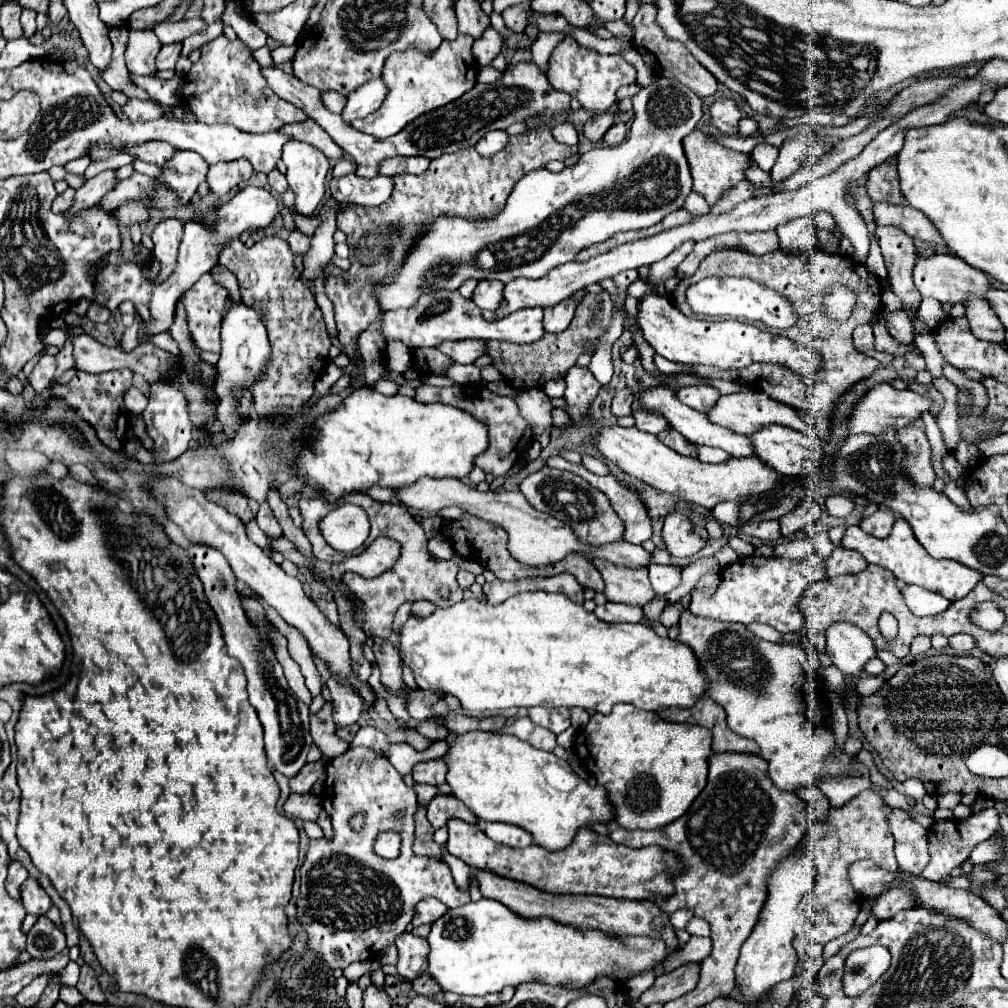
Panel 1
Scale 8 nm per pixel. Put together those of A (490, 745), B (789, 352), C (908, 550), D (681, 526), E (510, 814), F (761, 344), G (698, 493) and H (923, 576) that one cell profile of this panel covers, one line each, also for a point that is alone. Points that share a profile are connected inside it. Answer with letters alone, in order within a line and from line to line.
A E
B F
C H
D
G

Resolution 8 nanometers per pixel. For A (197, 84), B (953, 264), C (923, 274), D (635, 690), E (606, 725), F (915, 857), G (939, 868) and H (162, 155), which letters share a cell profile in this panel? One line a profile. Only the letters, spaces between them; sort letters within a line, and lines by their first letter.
A
B C
D
E
F
G
H

